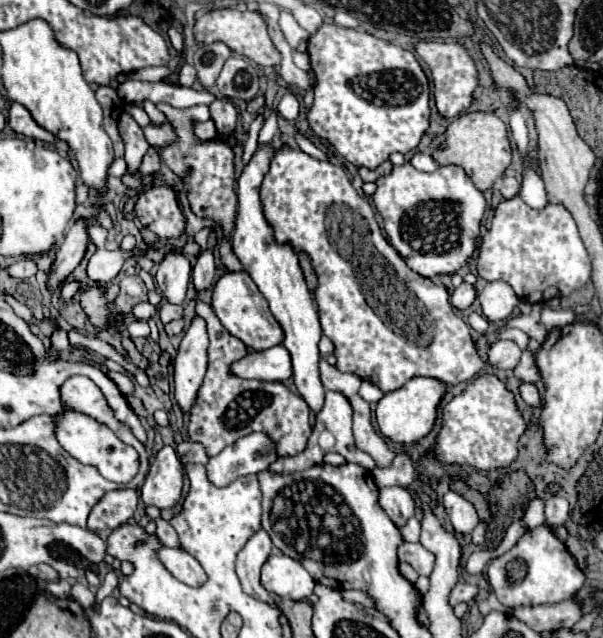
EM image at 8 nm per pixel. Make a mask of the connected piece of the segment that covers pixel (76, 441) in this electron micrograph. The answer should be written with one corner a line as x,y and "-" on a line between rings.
66,412
58,422
58,440
64,450
82,464
96,466
106,480
116,482
116,478
112,478
112,470
108,470
102,450
104,442
108,442
110,438
112,432
106,426
78,412

